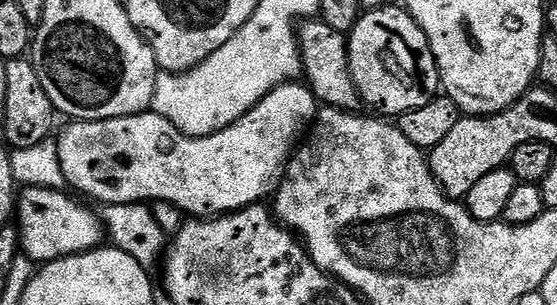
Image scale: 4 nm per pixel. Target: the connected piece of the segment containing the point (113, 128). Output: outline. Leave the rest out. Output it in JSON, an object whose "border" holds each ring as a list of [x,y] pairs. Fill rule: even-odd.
{"border":[[[292,82],[273,89],[265,98],[261,98],[261,102],[257,102],[257,106],[250,108],[236,124],[212,136],[186,136],[184,132],[177,130],[177,126],[173,126],[173,122],[169,122],[154,110],[138,112],[132,116],[122,116],[121,118],[109,118],[108,120],[76,120],[68,123],[68,128],[63,133],[61,133],[62,131],[58,133],[59,138],[57,136],[61,170],[64,172],[66,183],[70,187],[75,187],[76,190],[74,189],[74,191],[76,193],[84,192],[85,195],[100,200],[100,205],[103,206],[116,204],[146,205],[151,202],[149,200],[160,200],[163,204],[176,204],[181,211],[188,212],[186,215],[191,218],[222,216],[225,212],[236,212],[242,208],[248,208],[251,204],[257,204],[274,197],[275,191],[279,188],[279,183],[283,181],[283,176],[287,172],[287,163],[291,161],[301,137],[308,131],[309,125],[314,121],[316,111],[316,98],[306,83]]]}

